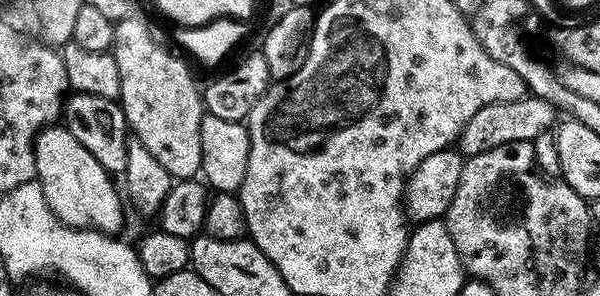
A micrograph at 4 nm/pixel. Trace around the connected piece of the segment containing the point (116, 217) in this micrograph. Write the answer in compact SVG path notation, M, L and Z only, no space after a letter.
M64 125L47 126L36 136L34 163L42 194L54 214L67 225L80 229L101 229L111 235L122 225L122 201L111 174Z

